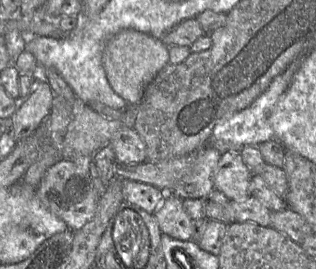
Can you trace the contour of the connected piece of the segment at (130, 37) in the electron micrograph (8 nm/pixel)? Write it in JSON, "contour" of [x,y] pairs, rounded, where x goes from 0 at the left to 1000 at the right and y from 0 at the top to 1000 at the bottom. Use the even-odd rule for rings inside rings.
{"contour":[[[392,108],[354,134],[326,190],[323,230],[339,297],[405,394],[434,394],[468,312],[535,234],[535,171],[462,123]]]}

